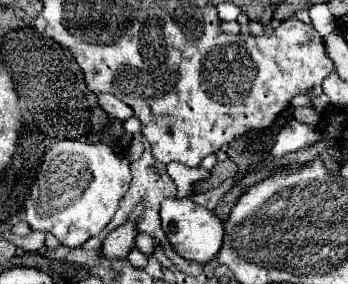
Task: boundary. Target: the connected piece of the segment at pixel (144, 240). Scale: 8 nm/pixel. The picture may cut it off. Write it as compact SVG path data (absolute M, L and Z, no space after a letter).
M139 233L139 235L135 237L135 247L143 249L145 255L151 255L151 253L153 253L153 245L155 245L155 241L153 241L153 237L147 235L147 233Z

